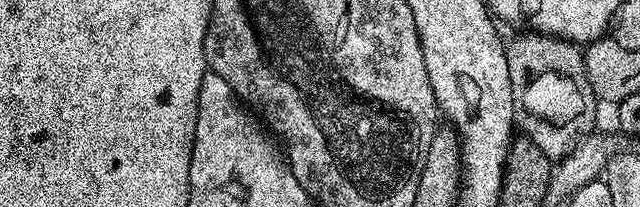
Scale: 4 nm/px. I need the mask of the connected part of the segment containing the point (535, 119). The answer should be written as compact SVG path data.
M521 32L513 43L505 46L511 92L514 94L516 129L530 138L551 160L560 160L572 152L582 138L594 133L593 121L597 118L599 99L593 94L585 71L585 55L580 45L552 38L550 34Z

